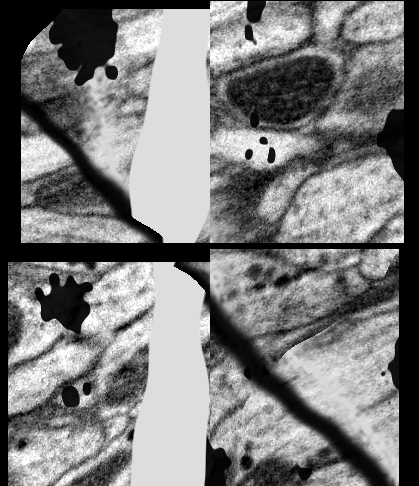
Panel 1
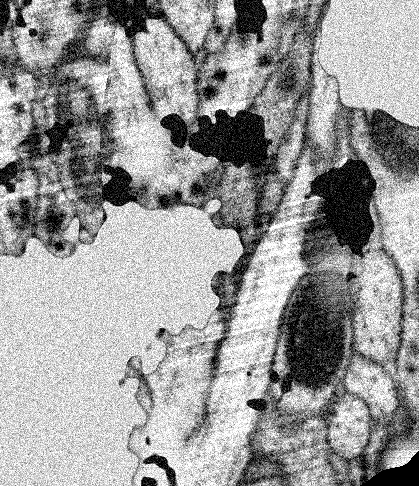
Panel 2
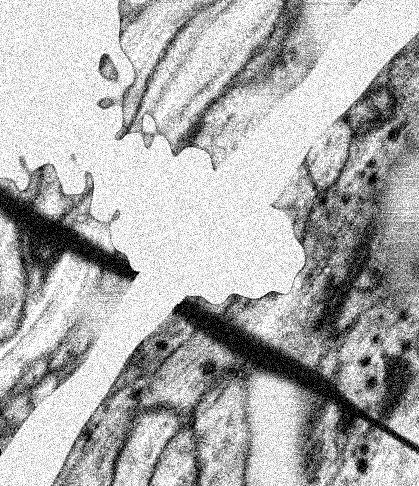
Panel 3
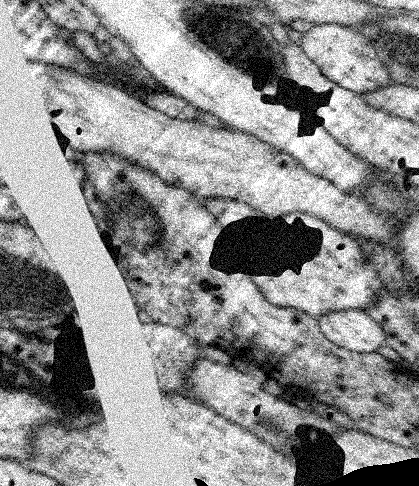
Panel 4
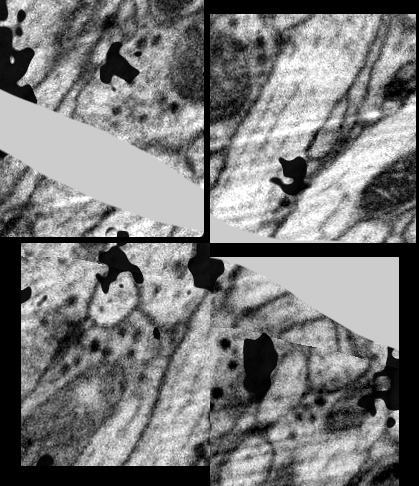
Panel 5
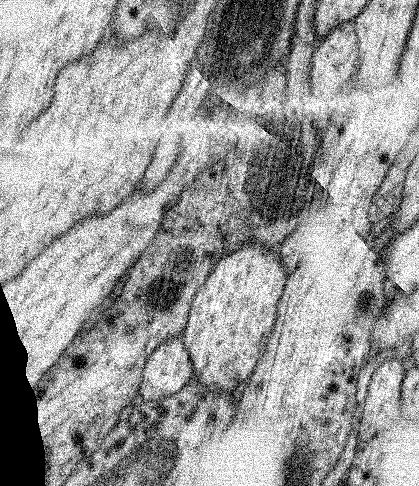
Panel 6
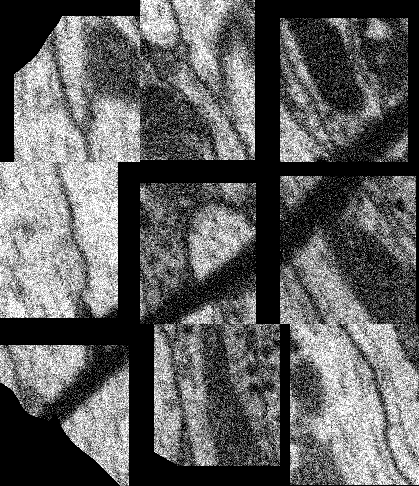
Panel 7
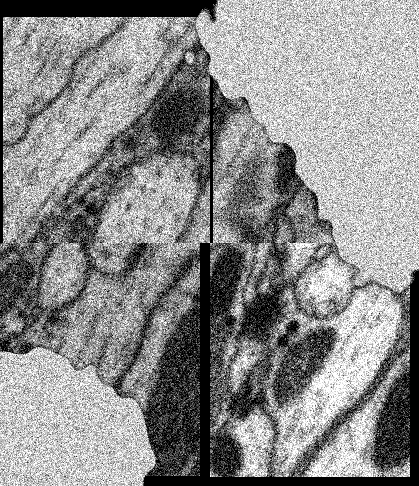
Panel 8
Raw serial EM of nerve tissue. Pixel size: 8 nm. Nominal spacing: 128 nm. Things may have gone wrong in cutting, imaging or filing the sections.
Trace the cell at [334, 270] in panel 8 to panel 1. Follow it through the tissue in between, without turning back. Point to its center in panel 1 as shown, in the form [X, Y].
[266, 32]

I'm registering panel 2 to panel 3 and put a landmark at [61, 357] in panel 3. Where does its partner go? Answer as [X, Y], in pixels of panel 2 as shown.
[308, 76]

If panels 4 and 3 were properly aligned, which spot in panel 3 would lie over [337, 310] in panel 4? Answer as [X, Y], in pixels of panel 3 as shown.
[307, 178]

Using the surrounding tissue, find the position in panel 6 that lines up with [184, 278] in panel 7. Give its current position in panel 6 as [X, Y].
[202, 254]

